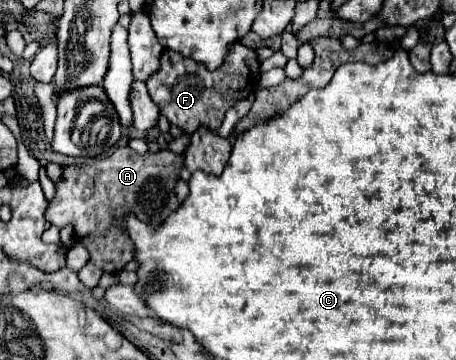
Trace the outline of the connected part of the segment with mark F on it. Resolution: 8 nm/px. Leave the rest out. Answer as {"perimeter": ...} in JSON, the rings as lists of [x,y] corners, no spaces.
{"perimeter":[[[241,42],[229,46],[223,64],[215,70],[209,70],[201,62],[195,62],[193,58],[185,58],[173,50],[163,50],[159,62],[161,62],[159,70],[153,72],[147,80],[151,100],[159,106],[161,114],[165,114],[167,120],[179,126],[183,132],[191,132],[199,126],[219,130],[225,112],[235,102],[247,98],[257,88],[261,78],[259,58],[255,50],[247,48]]]}

